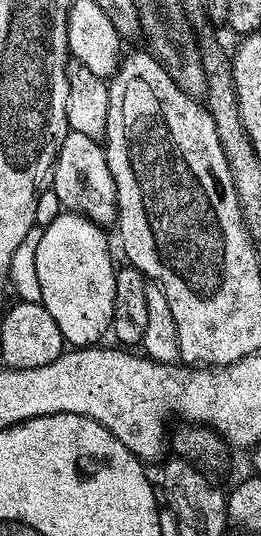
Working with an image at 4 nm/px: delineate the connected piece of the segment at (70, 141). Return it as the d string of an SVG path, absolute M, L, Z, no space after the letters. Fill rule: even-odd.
M69 131L60 147L57 163L53 166L51 189L59 197L62 208L74 215L86 215L92 223L113 225L117 222L117 190L107 165L104 146L83 133Z

